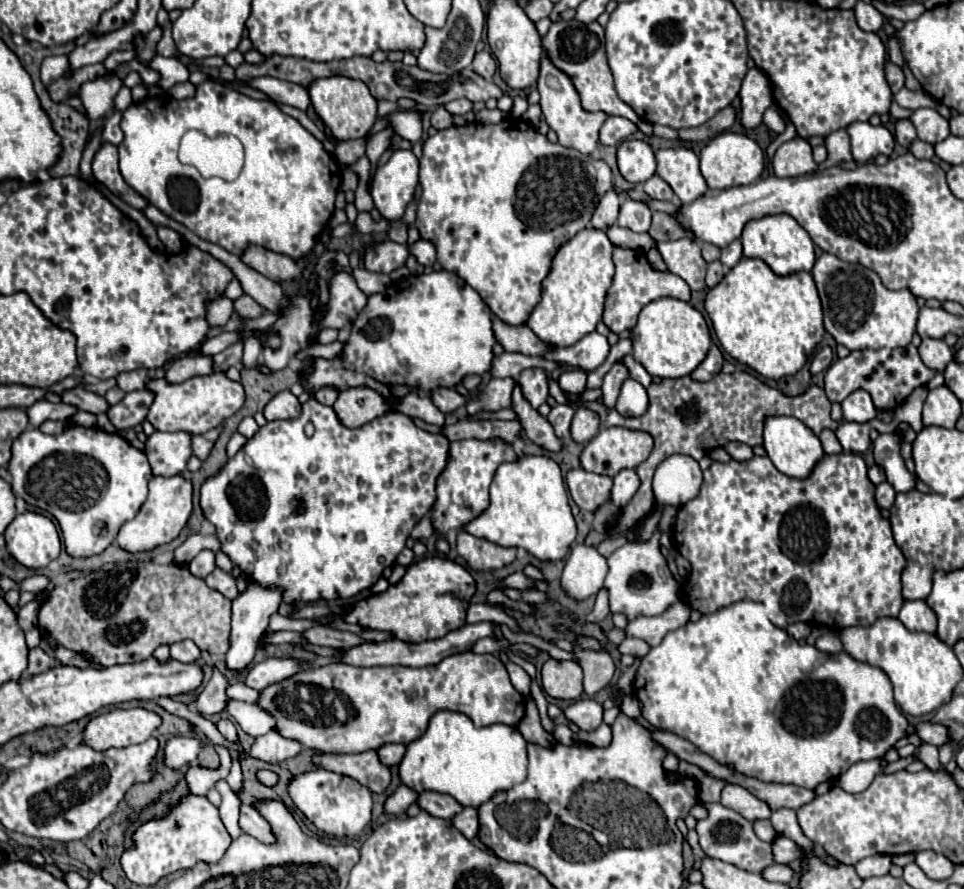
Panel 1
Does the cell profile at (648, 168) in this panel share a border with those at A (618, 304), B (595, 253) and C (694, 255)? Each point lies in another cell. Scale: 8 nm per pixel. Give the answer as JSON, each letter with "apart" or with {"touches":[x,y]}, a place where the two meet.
{"A":"apart","B":"apart","C":"apart"}

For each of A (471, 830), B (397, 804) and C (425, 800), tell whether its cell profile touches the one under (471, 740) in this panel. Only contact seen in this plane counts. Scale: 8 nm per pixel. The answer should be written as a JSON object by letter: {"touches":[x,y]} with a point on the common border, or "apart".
{"A":{"touches":[471,806]},"B":{"touches":[410,787]},"C":{"touches":[444,793]}}

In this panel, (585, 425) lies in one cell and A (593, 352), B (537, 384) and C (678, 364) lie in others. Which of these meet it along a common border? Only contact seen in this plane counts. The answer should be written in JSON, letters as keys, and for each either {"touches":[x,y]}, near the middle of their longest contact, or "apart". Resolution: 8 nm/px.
{"A":"apart","B":"apart","C":"apart"}

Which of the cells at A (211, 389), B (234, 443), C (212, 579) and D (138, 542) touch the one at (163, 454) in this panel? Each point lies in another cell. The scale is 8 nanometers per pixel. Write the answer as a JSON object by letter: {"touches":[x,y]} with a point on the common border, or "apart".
{"A":{"touches":[175,431]},"B":"apart","C":"apart","D":{"touches":[167,476]}}

